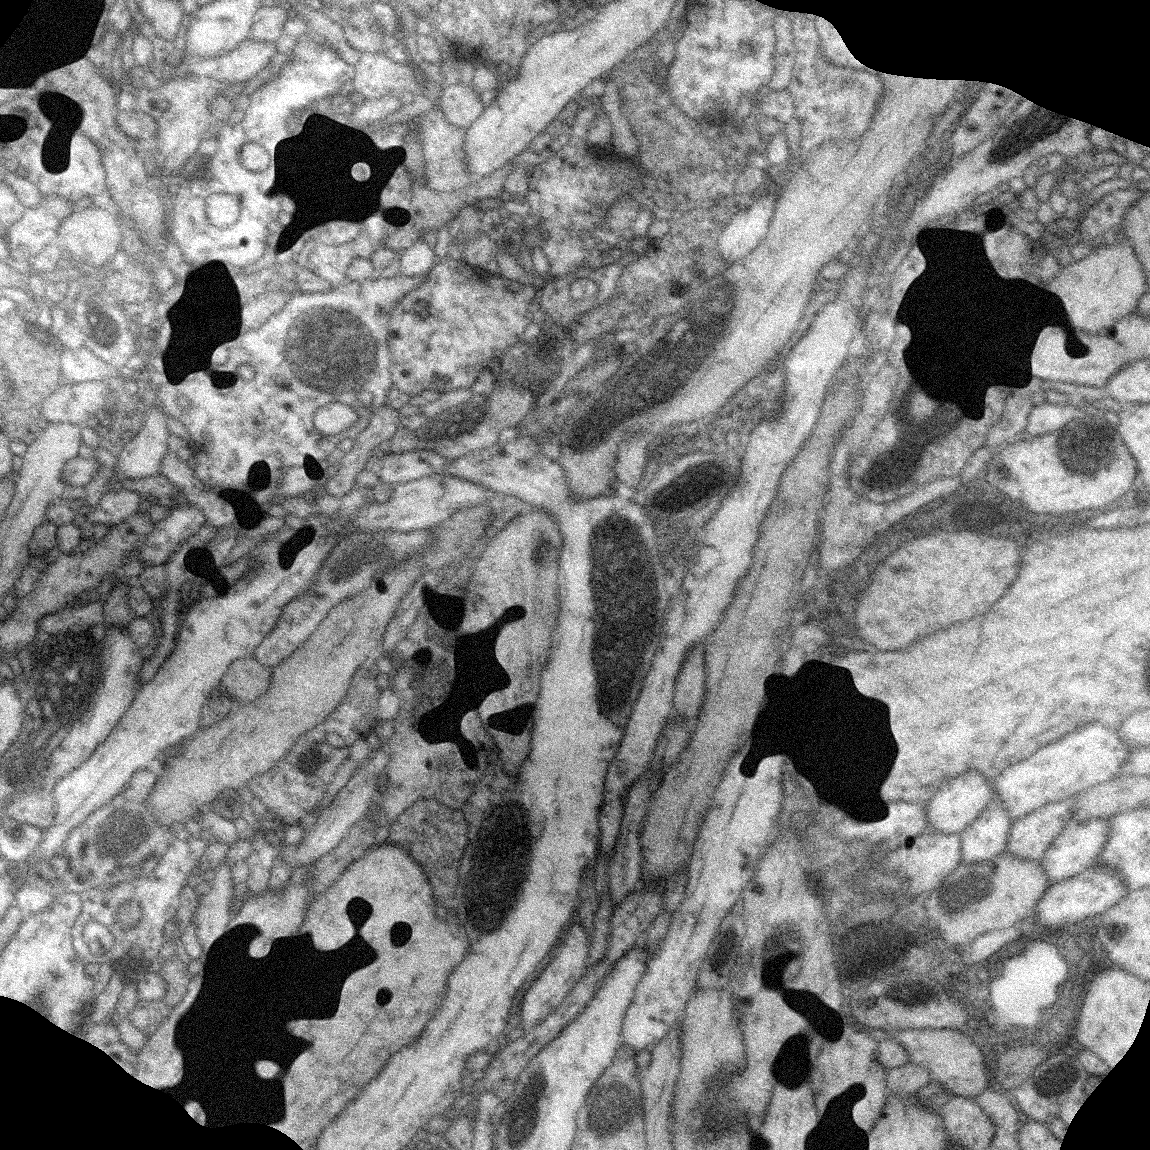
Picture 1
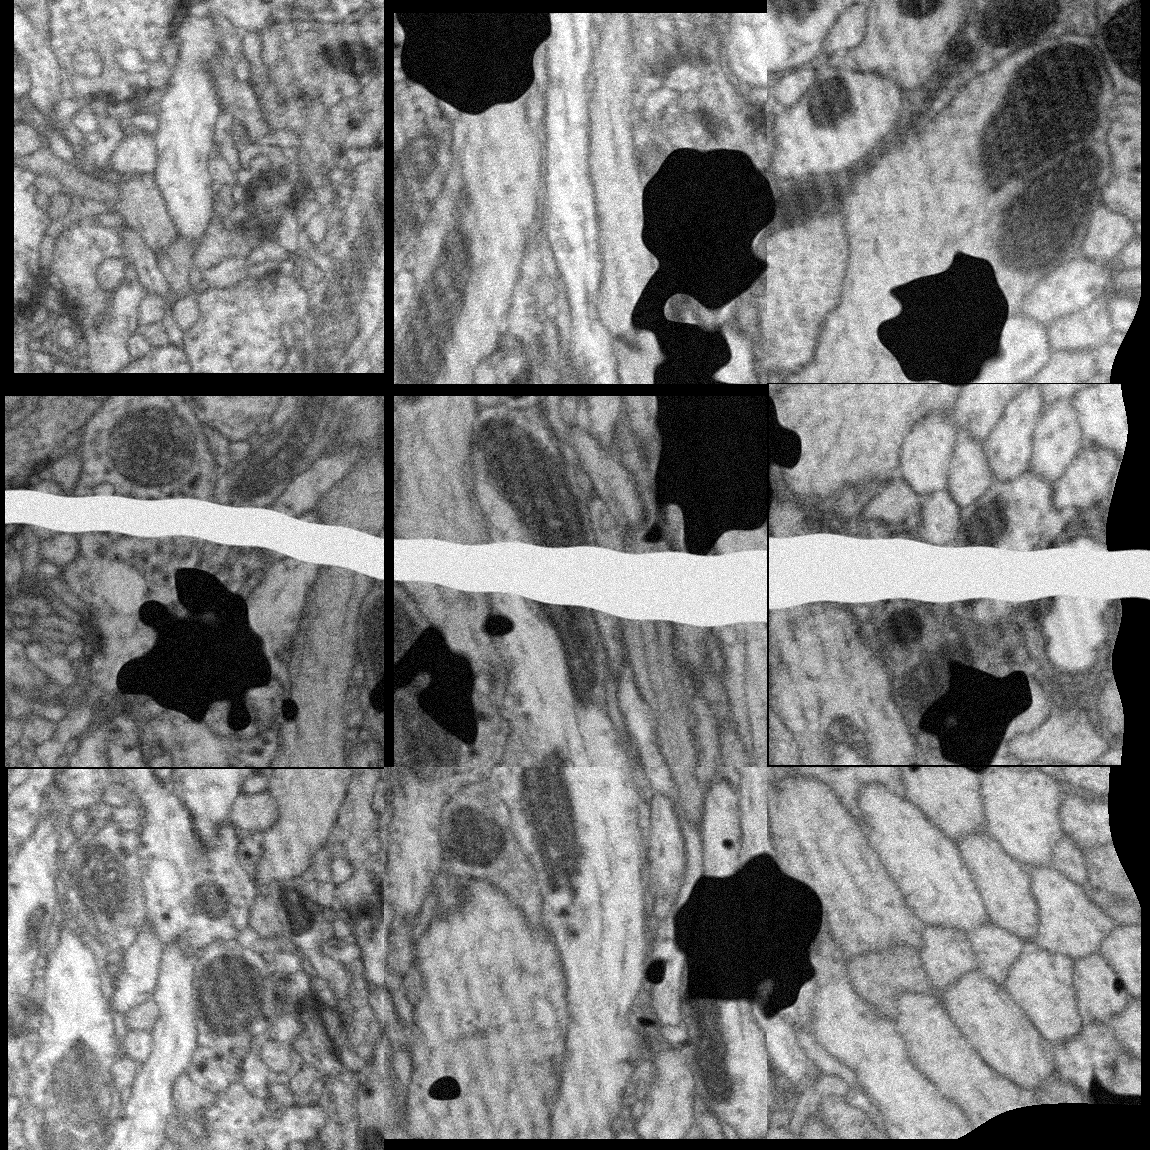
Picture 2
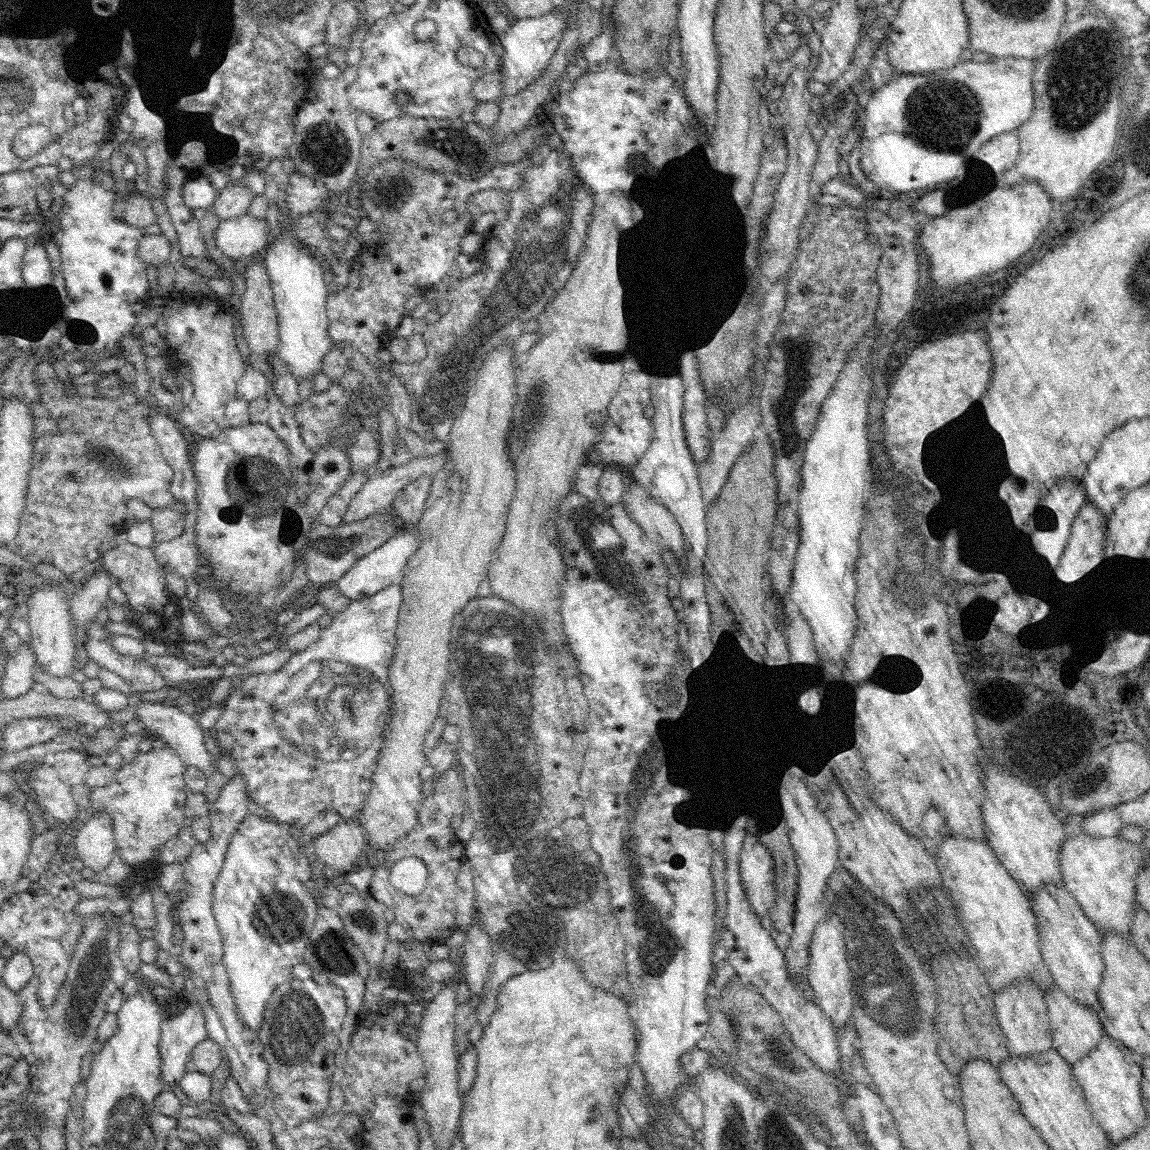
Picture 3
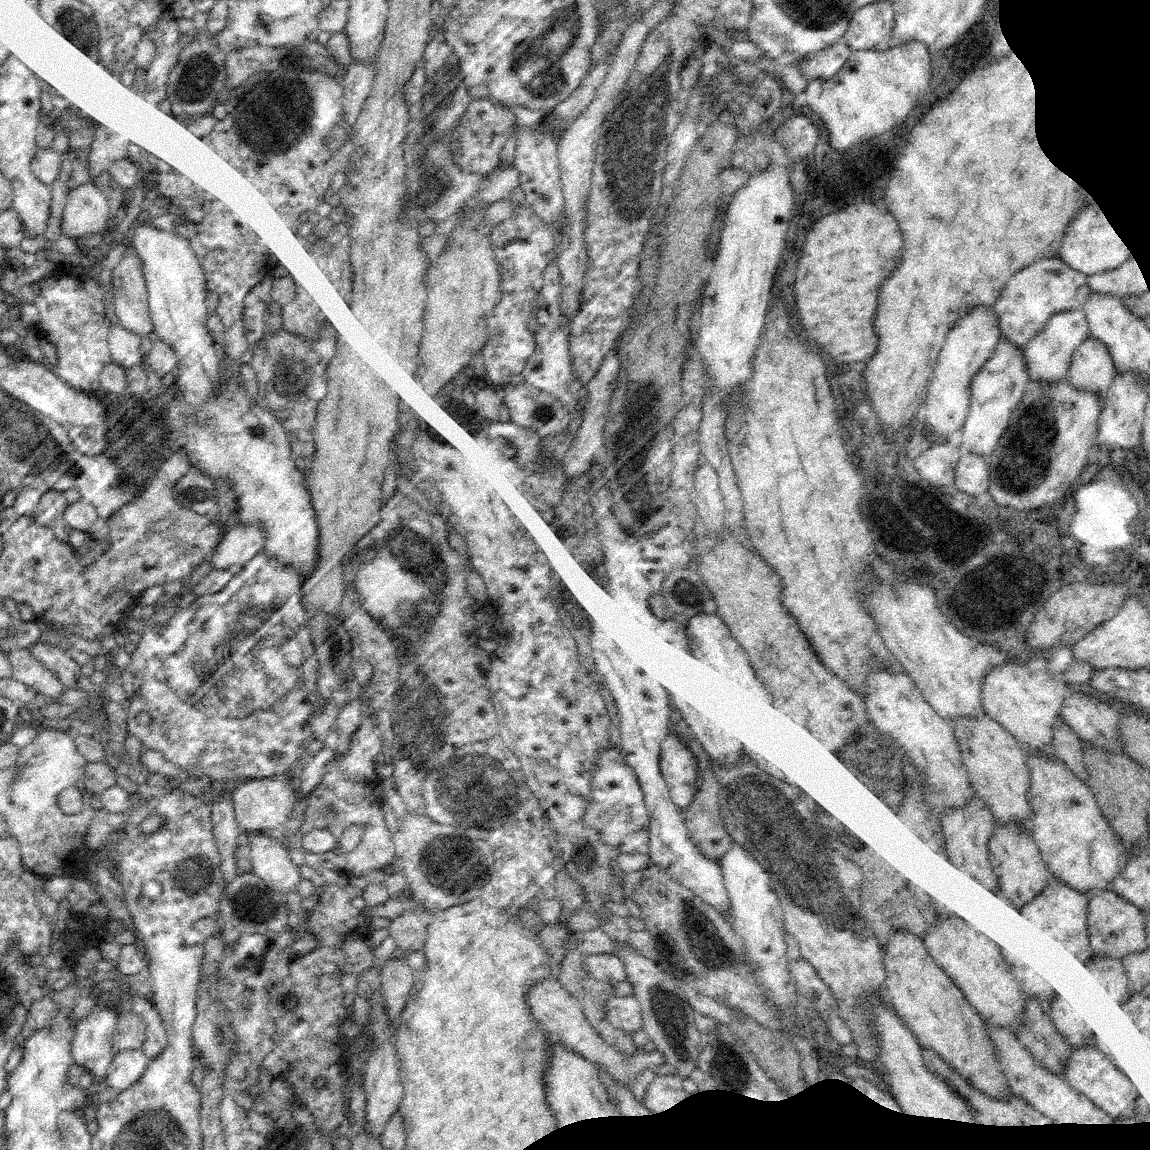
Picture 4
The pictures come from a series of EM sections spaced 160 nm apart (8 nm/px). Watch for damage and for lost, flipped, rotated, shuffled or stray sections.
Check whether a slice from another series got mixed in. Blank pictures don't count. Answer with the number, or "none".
none

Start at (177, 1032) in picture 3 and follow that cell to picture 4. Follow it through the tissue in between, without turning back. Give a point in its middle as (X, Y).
(93, 1048)

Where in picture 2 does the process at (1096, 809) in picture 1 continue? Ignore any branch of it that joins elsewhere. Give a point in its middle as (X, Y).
(1068, 369)

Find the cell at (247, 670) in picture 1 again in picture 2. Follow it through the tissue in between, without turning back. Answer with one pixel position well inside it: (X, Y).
(251, 814)

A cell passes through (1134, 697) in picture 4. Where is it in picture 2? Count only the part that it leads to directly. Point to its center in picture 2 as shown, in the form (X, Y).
(1101, 777)

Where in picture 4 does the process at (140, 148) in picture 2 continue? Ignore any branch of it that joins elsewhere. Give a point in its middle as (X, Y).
(86, 213)

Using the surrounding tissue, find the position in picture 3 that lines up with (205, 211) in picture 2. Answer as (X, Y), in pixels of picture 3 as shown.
(316, 285)

